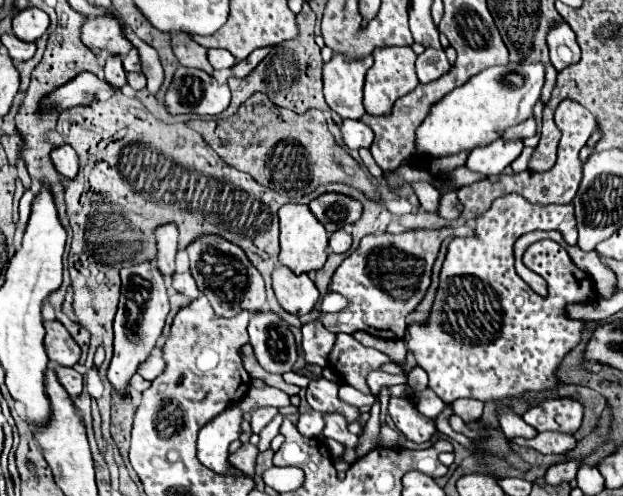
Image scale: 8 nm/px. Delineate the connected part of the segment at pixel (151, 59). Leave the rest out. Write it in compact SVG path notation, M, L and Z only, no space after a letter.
M126 29L126 37L132 41L132 45L136 49L140 49L140 59L142 59L142 73L146 75L148 79L148 85L146 89L150 93L158 93L162 83L164 83L164 71L162 71L162 65L160 65L160 59L158 59L158 53L156 49L152 49L150 45L146 45L144 41L140 41L130 29Z

